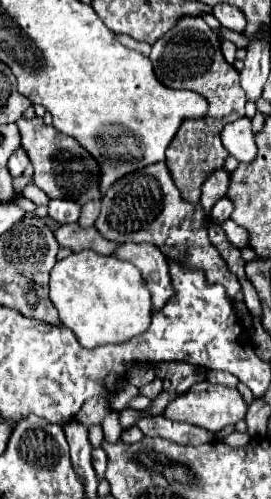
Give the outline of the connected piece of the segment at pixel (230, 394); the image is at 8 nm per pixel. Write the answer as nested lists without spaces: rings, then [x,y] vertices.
[[[209,381],[195,383],[187,393],[179,395],[175,401],[167,405],[163,411],[163,417],[173,419],[173,421],[185,421],[203,429],[209,429],[213,433],[221,431],[227,425],[235,425],[237,421],[245,419],[247,413],[247,403],[243,401],[241,393],[235,387],[223,387],[223,385],[211,385]]]

